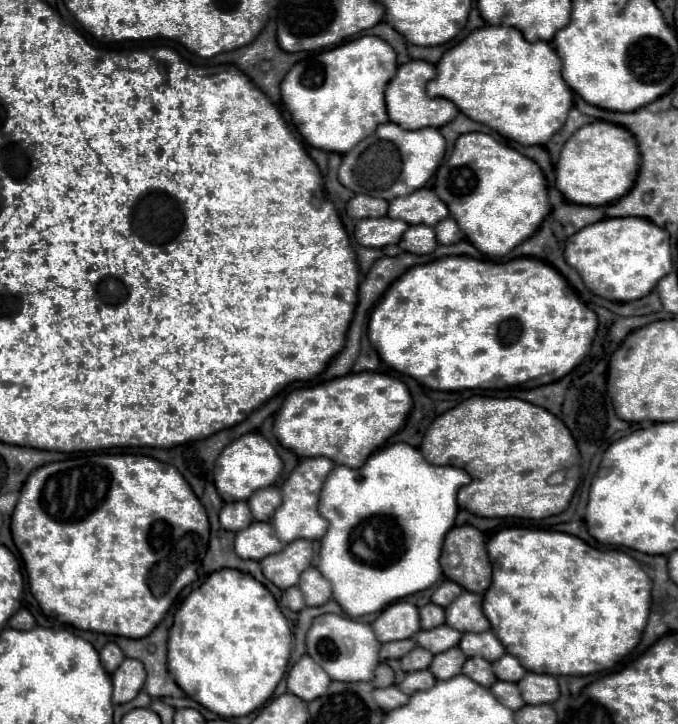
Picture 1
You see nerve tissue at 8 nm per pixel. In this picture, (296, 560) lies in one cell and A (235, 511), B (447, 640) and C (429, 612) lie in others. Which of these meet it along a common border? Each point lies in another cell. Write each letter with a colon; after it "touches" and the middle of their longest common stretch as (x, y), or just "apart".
A: apart
B: apart
C: apart

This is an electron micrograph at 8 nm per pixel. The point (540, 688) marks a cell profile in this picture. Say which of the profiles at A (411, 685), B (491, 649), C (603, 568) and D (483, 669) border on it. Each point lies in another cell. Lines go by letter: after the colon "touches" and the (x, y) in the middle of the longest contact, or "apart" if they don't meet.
A: apart
B: apart
C: touches (542, 673)
D: apart

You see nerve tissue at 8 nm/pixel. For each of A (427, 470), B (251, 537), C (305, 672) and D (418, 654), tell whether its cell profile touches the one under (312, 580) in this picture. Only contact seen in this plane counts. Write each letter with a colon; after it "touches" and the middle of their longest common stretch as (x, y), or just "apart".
A: touches (325, 579)
B: apart
C: apart
D: apart

